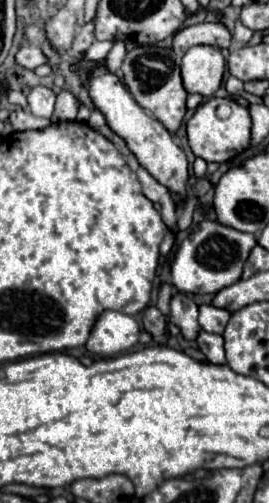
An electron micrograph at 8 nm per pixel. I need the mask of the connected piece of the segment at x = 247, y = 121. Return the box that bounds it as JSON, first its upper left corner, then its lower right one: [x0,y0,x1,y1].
[187,98,251,164]

